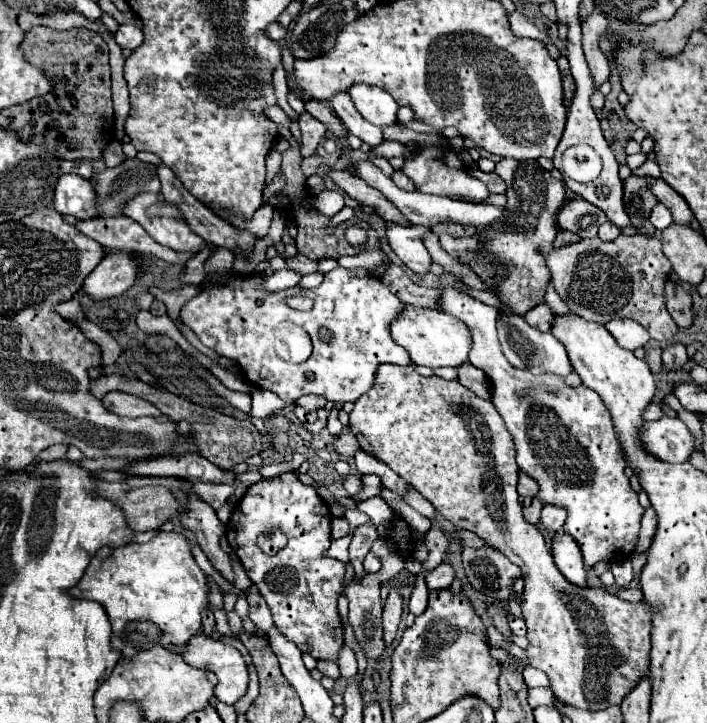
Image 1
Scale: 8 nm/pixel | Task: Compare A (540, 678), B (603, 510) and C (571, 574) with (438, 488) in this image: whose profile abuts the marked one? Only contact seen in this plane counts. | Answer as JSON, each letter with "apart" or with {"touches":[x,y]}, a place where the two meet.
{"A":{"touches":[541,670]},"B":{"touches":[508,431]},"C":{"touches":[563,574]}}

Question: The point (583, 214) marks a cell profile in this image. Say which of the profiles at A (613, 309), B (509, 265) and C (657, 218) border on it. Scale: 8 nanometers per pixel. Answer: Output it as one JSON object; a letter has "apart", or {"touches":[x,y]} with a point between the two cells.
{"A":{"touches":[588,237]},"B":{"touches":[557,213]},"C":"apart"}

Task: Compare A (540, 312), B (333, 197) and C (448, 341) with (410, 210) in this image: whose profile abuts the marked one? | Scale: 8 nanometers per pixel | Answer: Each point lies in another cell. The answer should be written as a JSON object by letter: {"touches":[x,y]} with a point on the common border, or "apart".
{"A":"apart","B":"apart","C":"apart"}

